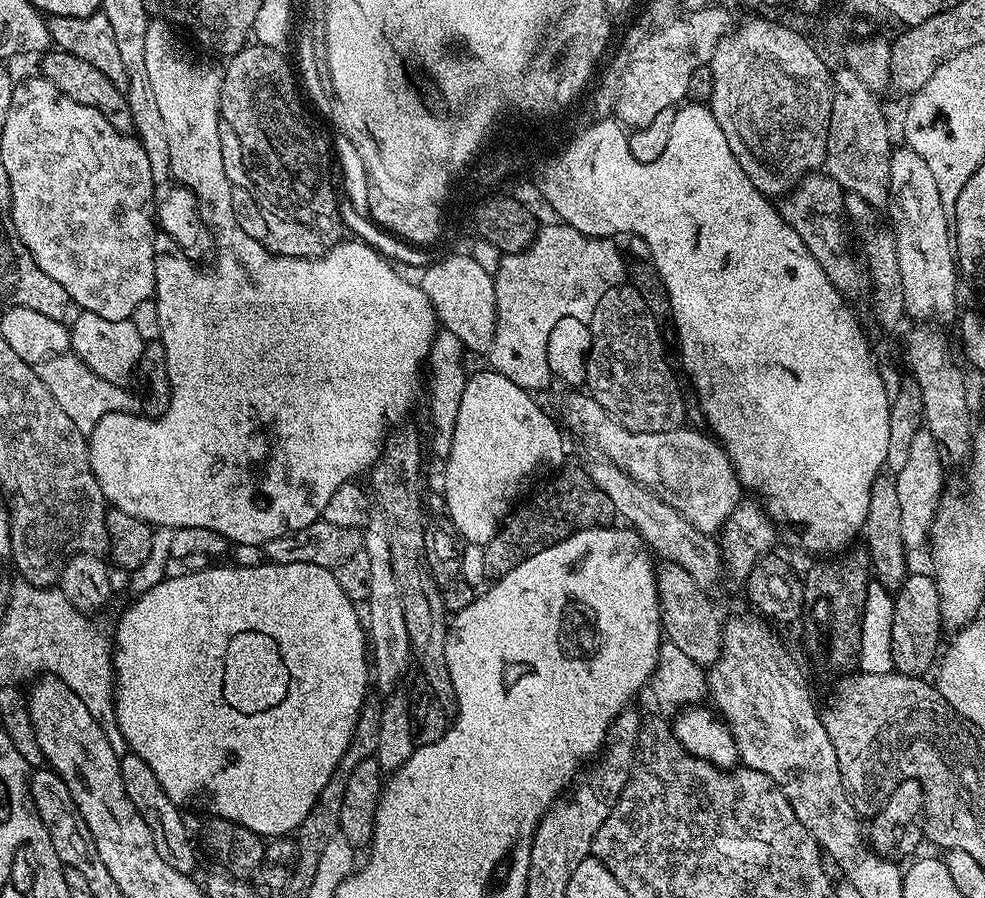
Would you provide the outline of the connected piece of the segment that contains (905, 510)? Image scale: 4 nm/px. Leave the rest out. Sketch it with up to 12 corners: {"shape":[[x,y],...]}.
{"shape":[[934,434],[911,439],[894,476],[906,569],[935,573],[929,540],[945,457]]}

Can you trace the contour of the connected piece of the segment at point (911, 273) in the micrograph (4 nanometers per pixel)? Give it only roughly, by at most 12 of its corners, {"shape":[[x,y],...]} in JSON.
{"shape":[[907,146],[892,153],[886,212],[904,310],[956,312],[950,212]]}

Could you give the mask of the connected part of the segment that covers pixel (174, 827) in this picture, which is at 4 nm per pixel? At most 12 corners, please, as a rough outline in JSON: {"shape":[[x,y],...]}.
{"shape":[[131,750],[122,786],[166,866],[195,873],[197,845],[154,770]]}

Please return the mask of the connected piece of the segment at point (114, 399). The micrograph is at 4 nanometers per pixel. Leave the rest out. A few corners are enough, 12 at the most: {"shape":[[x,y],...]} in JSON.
{"shape":[[75,354],[35,365],[38,378],[90,434],[136,401]]}

